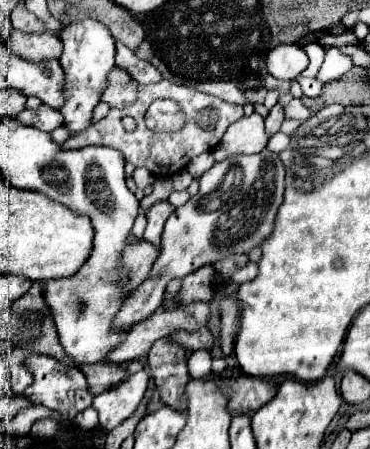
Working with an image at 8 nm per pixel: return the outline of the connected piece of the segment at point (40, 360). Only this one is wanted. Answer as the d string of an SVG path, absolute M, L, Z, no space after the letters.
M37 353L27 357L23 365L33 375L33 383L29 385L29 401L33 405L43 405L43 407L49 407L53 411L59 411L67 421L73 421L73 417L77 413L91 407L93 397L87 389L87 379L79 367L69 367L69 365L49 357L49 355L37 355Z

